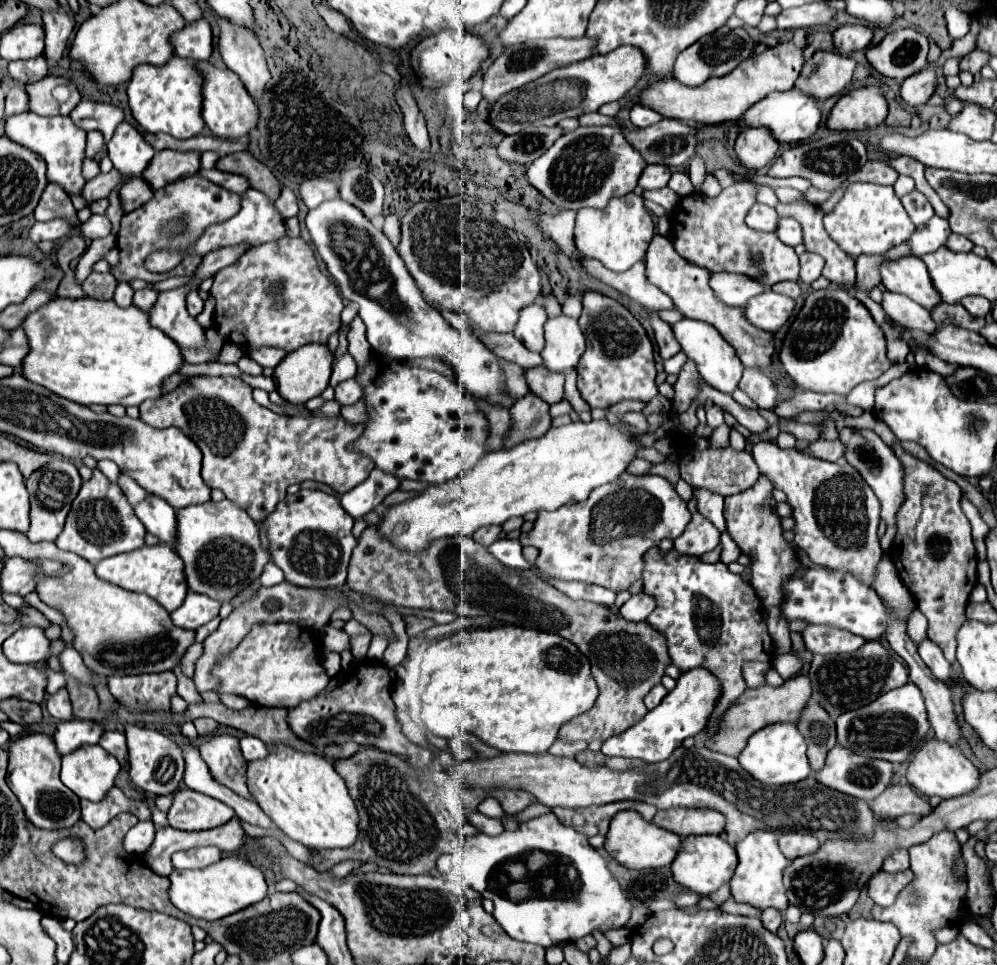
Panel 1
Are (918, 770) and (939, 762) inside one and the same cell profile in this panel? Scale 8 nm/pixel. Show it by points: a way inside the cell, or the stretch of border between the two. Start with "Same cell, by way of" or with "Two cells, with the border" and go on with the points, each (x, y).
Same cell, by way of (929, 768)

